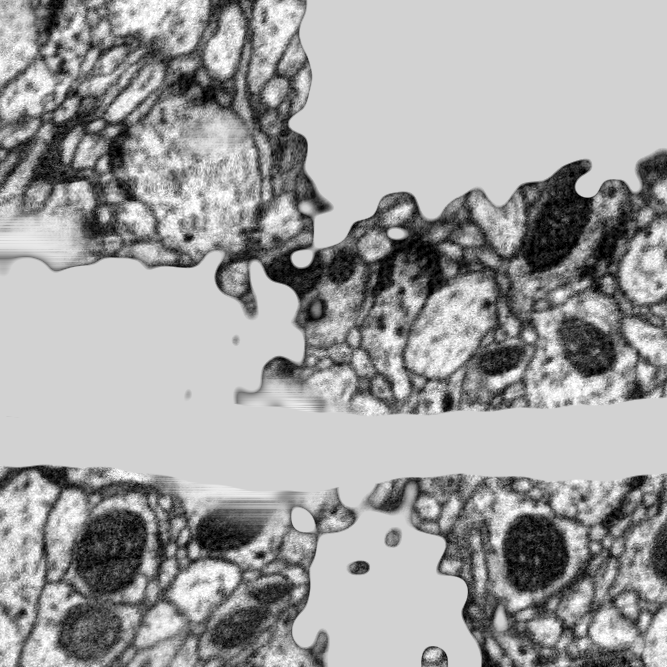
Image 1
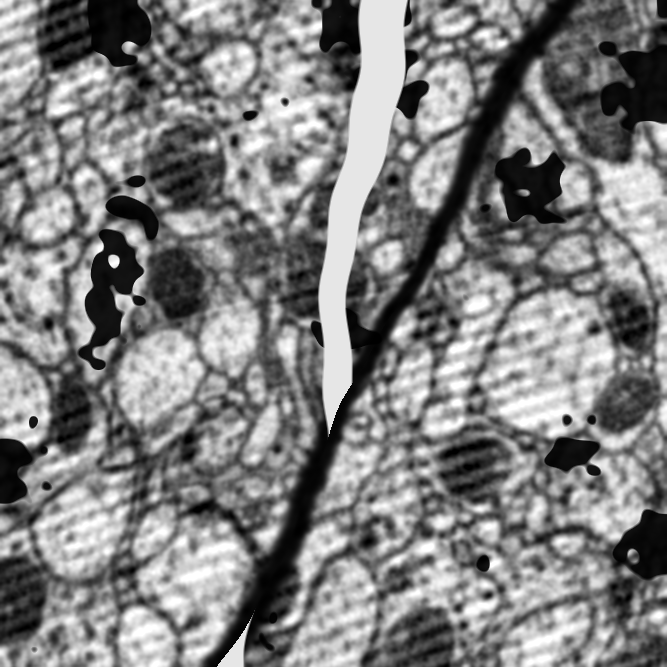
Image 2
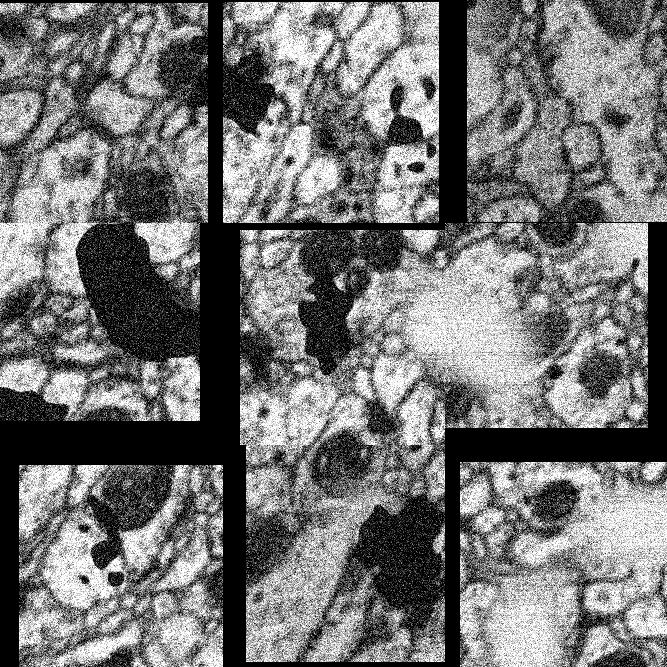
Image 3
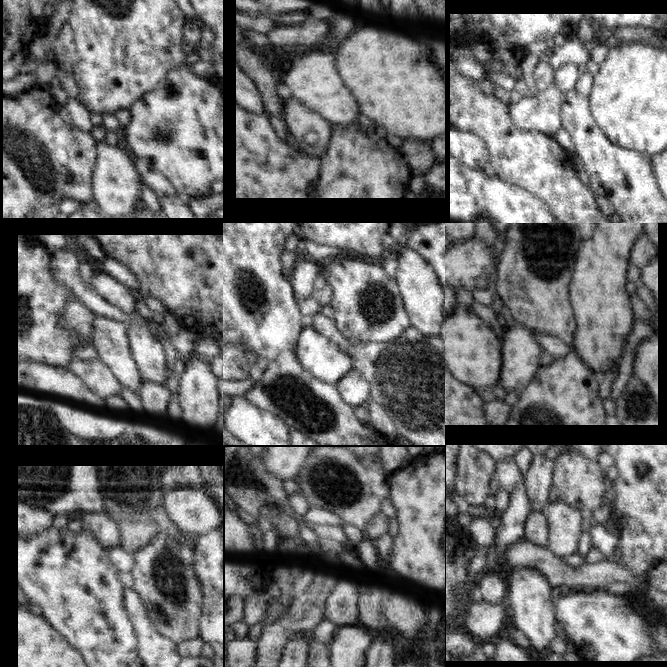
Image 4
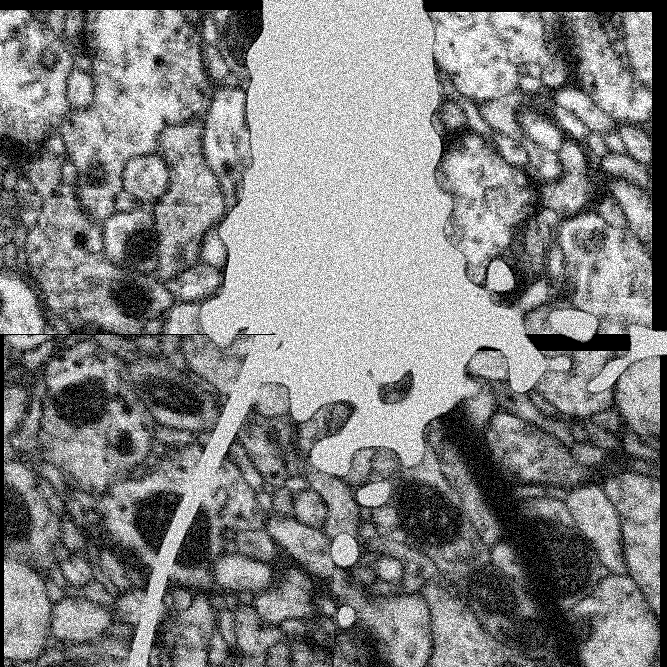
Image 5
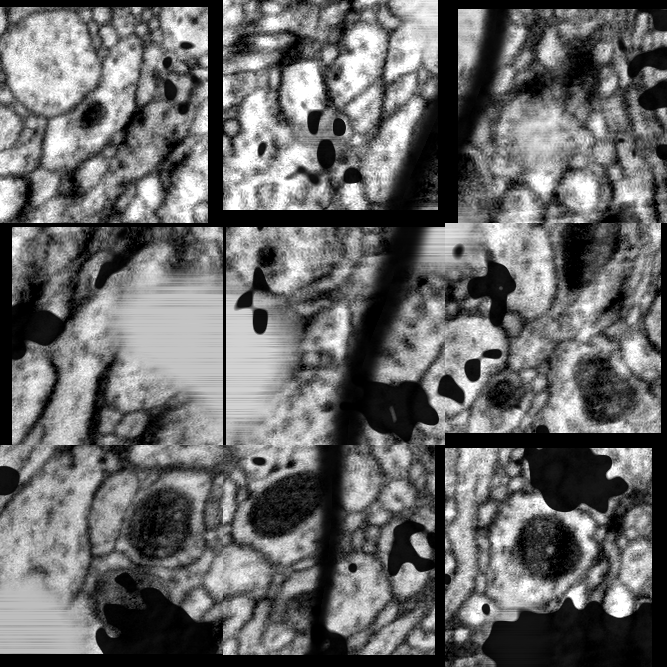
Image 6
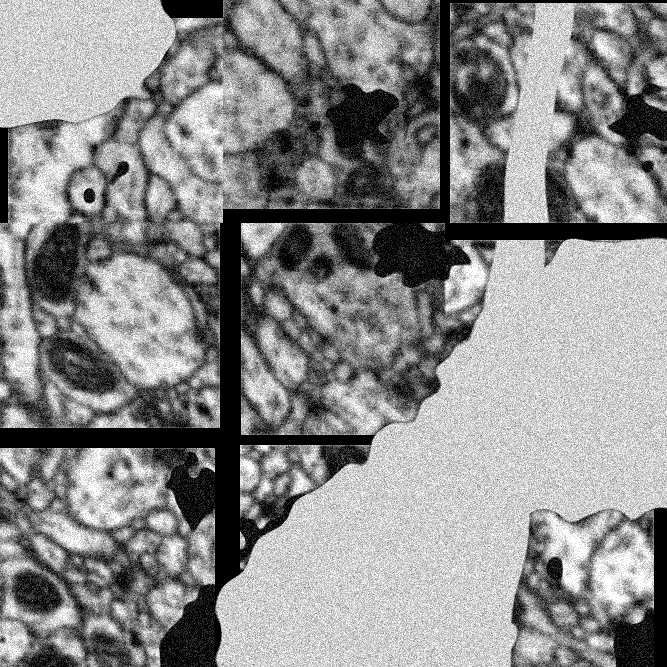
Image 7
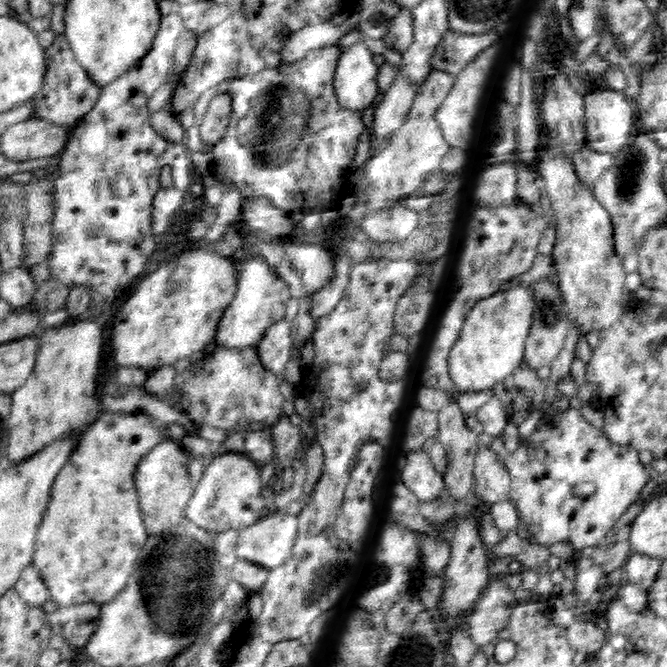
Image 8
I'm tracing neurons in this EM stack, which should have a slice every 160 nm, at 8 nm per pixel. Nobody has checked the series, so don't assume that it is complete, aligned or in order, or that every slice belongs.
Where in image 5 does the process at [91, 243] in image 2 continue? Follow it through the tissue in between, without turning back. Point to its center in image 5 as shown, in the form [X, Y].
[626, 296]

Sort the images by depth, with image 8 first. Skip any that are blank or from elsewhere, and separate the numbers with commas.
8, 4, 6, 1, 5, 3, 7, 2

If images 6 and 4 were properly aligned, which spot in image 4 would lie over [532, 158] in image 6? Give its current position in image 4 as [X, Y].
[392, 611]

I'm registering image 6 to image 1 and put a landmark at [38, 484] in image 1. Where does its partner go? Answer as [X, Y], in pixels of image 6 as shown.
[91, 454]

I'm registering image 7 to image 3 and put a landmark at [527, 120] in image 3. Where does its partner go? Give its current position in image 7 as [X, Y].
[146, 164]

